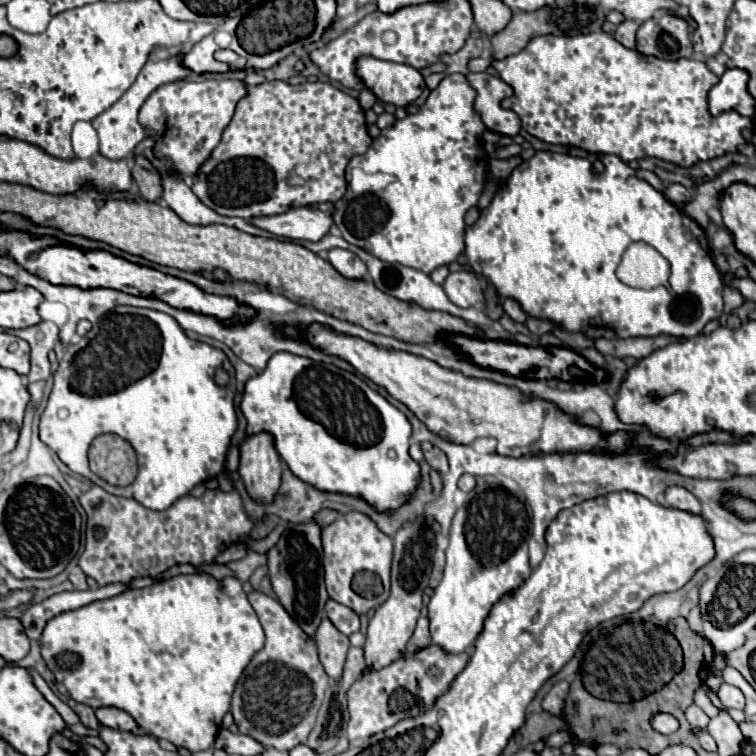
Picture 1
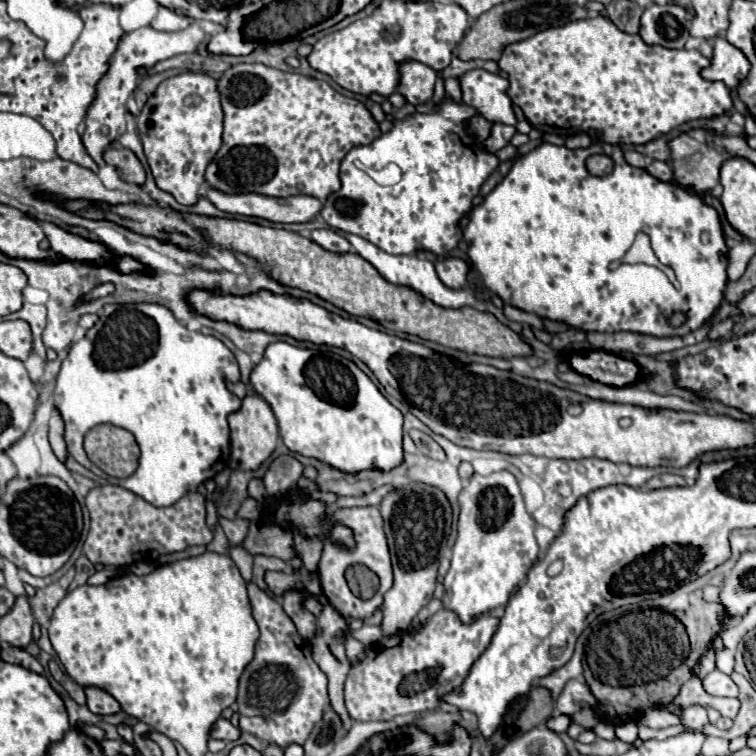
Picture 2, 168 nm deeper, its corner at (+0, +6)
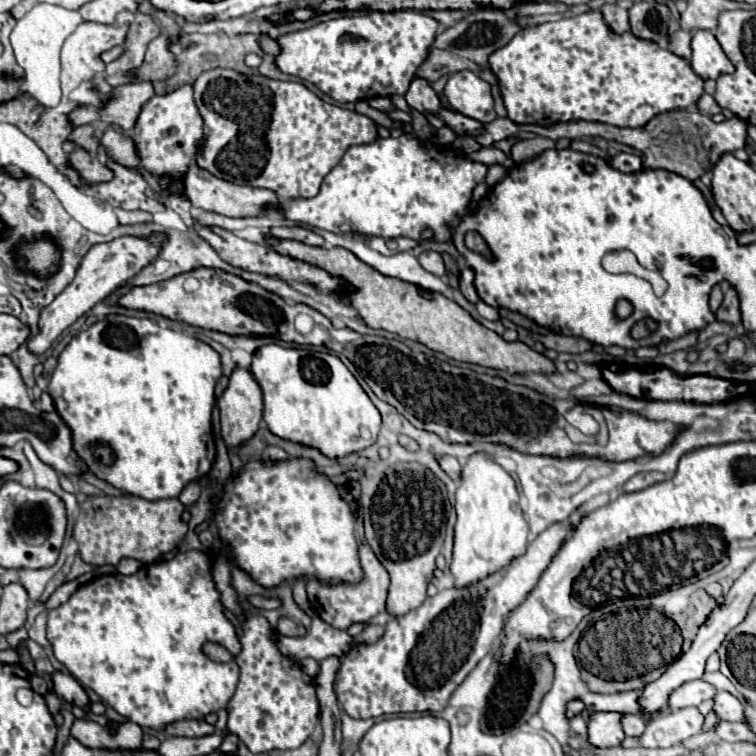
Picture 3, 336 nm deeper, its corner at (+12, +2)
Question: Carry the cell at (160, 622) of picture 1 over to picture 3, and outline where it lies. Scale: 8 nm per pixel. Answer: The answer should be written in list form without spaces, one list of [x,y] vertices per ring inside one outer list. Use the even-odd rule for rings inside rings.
[[[186,551],[170,561],[142,565],[128,577],[122,573],[98,575],[90,583],[78,587],[66,603],[48,613],[48,641],[56,659],[106,705],[140,727],[164,731],[168,723],[180,719],[204,719],[208,713],[216,713],[226,707],[236,689],[238,665],[210,661],[202,653],[202,645],[206,641],[220,643],[232,657],[236,657],[242,647],[232,623],[222,613],[220,595],[214,587],[210,569],[210,555],[204,551]]]

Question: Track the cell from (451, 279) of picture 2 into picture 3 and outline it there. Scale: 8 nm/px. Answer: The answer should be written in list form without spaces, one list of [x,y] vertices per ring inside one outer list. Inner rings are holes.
[[[426,251],[426,253],[422,253],[422,255],[418,257],[418,261],[420,261],[420,265],[422,265],[426,271],[430,271],[430,273],[434,273],[434,275],[444,275],[444,263],[442,263],[440,253],[436,253],[436,251]]]

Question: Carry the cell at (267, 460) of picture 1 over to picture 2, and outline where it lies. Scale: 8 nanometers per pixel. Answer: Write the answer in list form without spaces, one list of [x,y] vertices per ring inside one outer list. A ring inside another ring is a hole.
[[[248,393],[242,401],[240,411],[230,415],[230,469],[256,471],[276,449],[278,445],[278,425],[270,405],[258,395]]]

